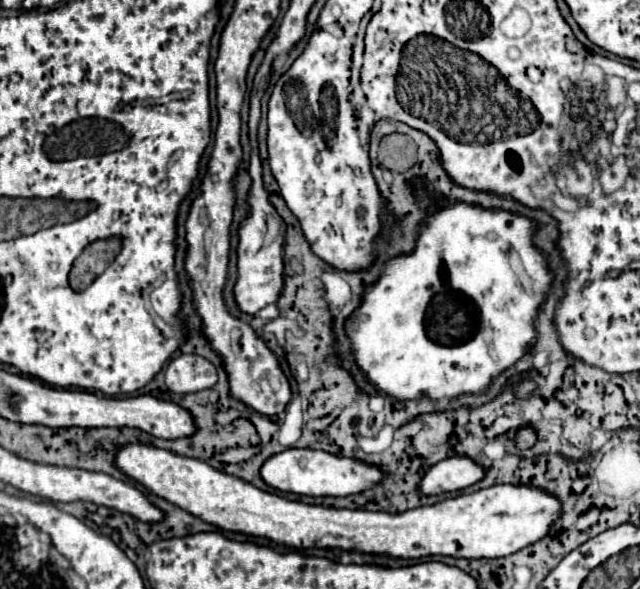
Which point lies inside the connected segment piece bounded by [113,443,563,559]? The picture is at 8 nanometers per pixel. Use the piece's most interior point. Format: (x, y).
(494, 522)

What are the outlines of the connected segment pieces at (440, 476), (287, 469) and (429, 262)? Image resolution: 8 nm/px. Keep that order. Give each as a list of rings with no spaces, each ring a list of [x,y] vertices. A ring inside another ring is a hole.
[[[455,455],[433,465],[423,477],[419,489],[423,495],[441,495],[445,491],[461,491],[485,477],[485,469],[467,455]]]
[[[285,449],[283,453],[277,453],[263,463],[261,477],[265,479],[267,485],[279,491],[311,495],[311,497],[323,497],[323,495],[345,497],[345,495],[371,489],[373,485],[383,481],[383,473],[381,469],[377,469],[377,465],[369,465],[353,457],[339,457],[327,451],[319,451],[319,449]]]
[[[449,203],[445,207],[435,209],[425,223],[425,229],[421,231],[417,239],[417,249],[411,255],[405,257],[395,257],[383,267],[383,275],[379,283],[367,289],[361,313],[367,317],[359,325],[359,333],[351,335],[351,352],[360,369],[367,375],[369,383],[373,383],[377,389],[389,393],[395,401],[405,401],[405,399],[415,399],[419,395],[427,395],[435,401],[449,401],[461,393],[483,393],[491,385],[491,379],[495,379],[503,369],[511,367],[519,357],[527,353],[527,349],[535,343],[535,329],[533,329],[533,319],[537,315],[537,309],[541,301],[545,299],[547,289],[551,287],[551,273],[545,265],[545,255],[531,245],[531,235],[535,231],[535,223],[527,217],[519,217],[501,209],[481,209],[473,207],[467,203]]]

